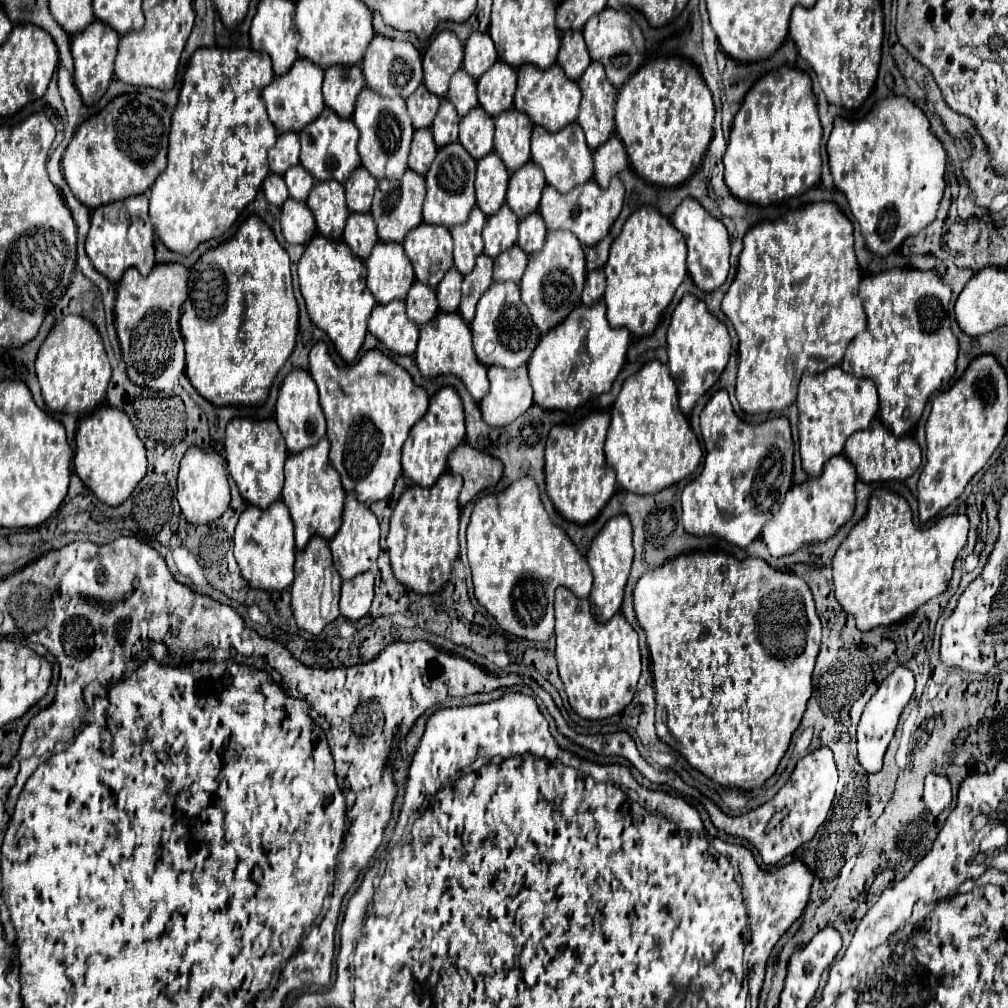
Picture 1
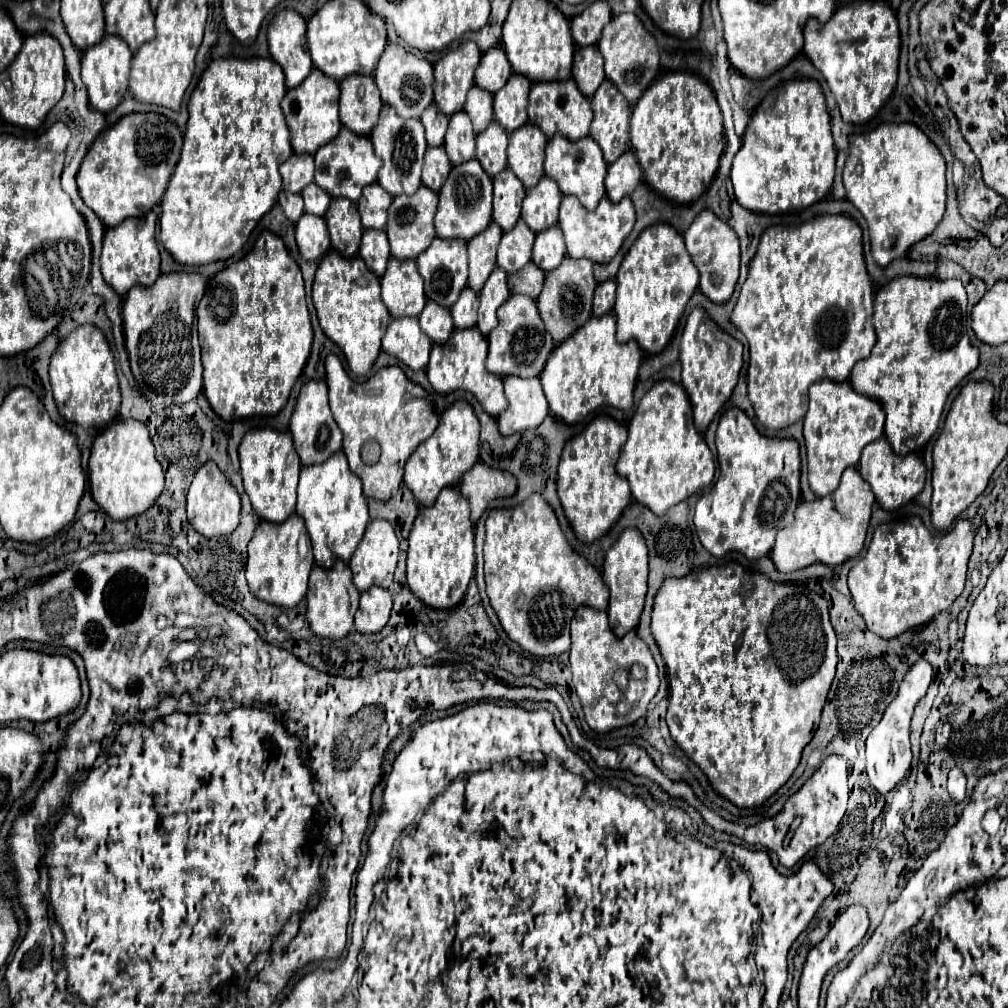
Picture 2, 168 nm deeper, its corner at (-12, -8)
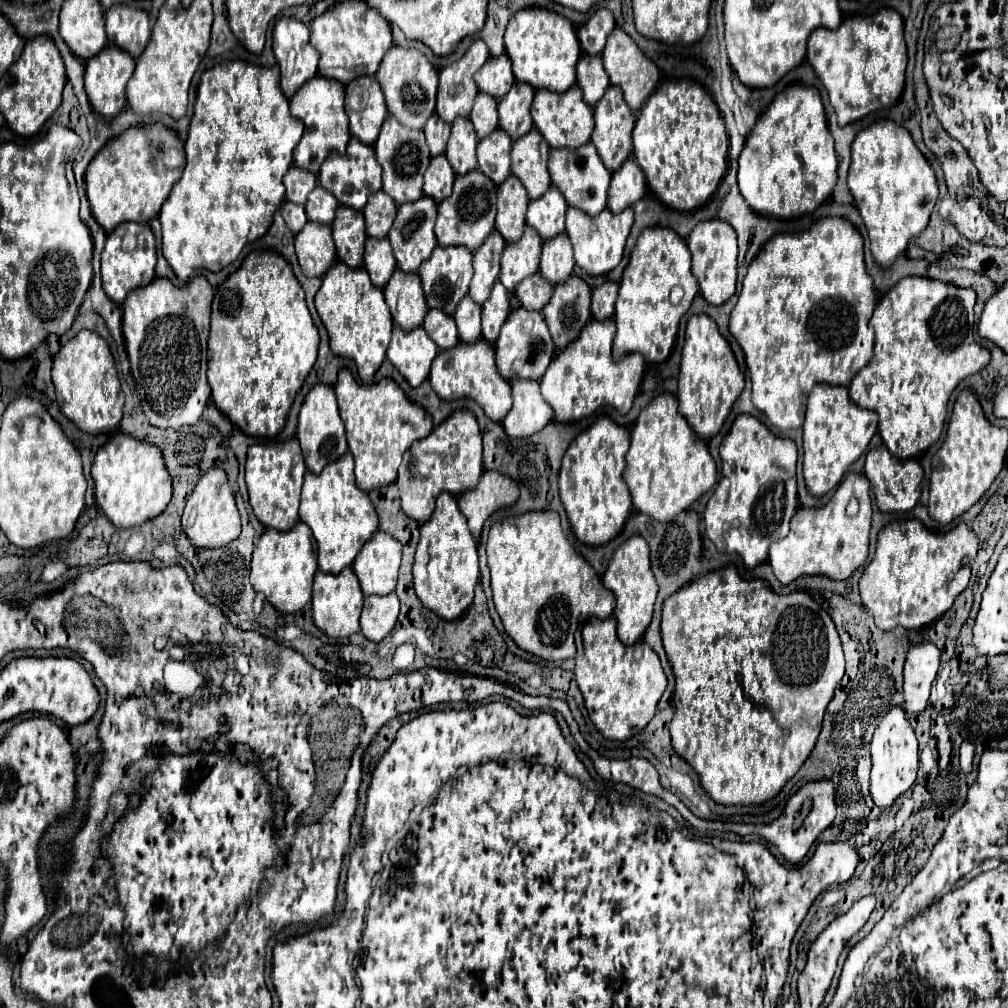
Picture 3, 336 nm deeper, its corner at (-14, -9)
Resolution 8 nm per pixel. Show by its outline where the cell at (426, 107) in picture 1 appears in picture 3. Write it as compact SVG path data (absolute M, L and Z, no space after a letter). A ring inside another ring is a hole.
M431 115L431 119L427 121L425 129L425 139L427 139L427 145L431 149L431 155L441 155L445 153L445 147L447 147L447 139L449 139L449 133L451 133L451 125L447 125L443 119L439 119L439 115Z

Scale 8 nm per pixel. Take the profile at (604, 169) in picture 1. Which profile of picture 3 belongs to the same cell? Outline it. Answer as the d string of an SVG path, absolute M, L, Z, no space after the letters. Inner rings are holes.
M627 159L611 177L611 185L607 191L607 207L613 213L619 213L627 207L633 207L639 199L645 197L645 193L647 183L641 167L633 159Z

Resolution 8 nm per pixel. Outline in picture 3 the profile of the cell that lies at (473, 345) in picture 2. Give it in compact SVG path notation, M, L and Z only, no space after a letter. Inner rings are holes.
M479 339L473 345L459 343L453 349L441 351L435 357L429 381L441 399L475 399L491 421L501 421L511 409L511 385L499 375L495 367L495 349L485 339Z

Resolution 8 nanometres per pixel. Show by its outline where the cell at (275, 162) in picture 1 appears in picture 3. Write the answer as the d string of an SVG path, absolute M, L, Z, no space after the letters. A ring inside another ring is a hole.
M291 167L289 173L285 175L283 179L285 183L285 189L287 189L287 195L285 199L291 201L291 203L299 203L299 205L305 205L307 201L307 195L315 189L317 185L317 177L309 171L303 171L299 167Z

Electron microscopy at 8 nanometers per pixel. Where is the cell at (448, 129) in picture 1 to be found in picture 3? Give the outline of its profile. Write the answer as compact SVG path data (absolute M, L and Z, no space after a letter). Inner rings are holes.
M463 117L455 119L451 125L451 137L449 137L445 155L457 175L477 169L477 155L475 155L477 143L479 141L477 141L473 123Z

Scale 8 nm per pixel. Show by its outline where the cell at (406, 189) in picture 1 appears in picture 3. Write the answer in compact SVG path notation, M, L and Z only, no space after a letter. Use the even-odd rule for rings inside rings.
M421 197L417 203L407 203L401 205L397 209L397 217L393 223L393 229L389 231L389 241L393 245L393 255L397 259L397 267L401 271L407 273L417 273L419 265L431 257L437 239L433 233L433 225L435 225L435 217L437 217L437 205L431 197Z

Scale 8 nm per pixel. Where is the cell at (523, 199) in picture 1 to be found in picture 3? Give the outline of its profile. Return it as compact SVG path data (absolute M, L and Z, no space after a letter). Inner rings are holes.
M549 187L543 197L529 203L527 225L533 227L543 241L553 239L565 231L565 211L567 201L557 187Z

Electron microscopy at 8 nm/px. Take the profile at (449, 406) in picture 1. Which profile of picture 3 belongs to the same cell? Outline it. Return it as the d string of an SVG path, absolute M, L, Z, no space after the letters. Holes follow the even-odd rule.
M455 411L449 419L433 427L433 431L425 439L417 439L409 447L407 459L399 467L397 477L401 509L407 517L415 519L417 523L425 523L433 515L439 493L449 491L451 495L459 495L475 487L481 475L481 431L477 419L471 415L471 411Z

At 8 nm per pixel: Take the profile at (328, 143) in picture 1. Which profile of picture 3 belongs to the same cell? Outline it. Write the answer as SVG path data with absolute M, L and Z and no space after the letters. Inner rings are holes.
M351 139L349 145L347 145L347 153L345 155L331 153L325 159L325 163L321 165L319 183L327 191L331 191L341 205L355 207L355 209L361 211L365 207L365 203L367 203L367 197L381 189L381 167L379 167L379 161L375 159L373 147L361 143L359 139Z

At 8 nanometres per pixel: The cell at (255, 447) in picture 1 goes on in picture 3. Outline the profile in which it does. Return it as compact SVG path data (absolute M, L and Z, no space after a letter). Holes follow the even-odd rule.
M297 439L275 445L251 445L247 455L247 489L255 517L277 531L289 531L299 521L299 495L305 475L305 463Z

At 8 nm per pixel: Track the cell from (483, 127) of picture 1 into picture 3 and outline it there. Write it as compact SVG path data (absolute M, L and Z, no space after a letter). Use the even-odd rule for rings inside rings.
M495 129L477 145L479 171L483 171L483 175L487 175L495 185L503 183L511 175L511 145L511 137L501 129Z

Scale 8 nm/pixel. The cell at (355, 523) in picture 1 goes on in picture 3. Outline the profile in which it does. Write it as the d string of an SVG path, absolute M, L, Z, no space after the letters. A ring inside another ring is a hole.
M377 531L353 561L363 595L389 595L395 591L401 565L401 543Z

